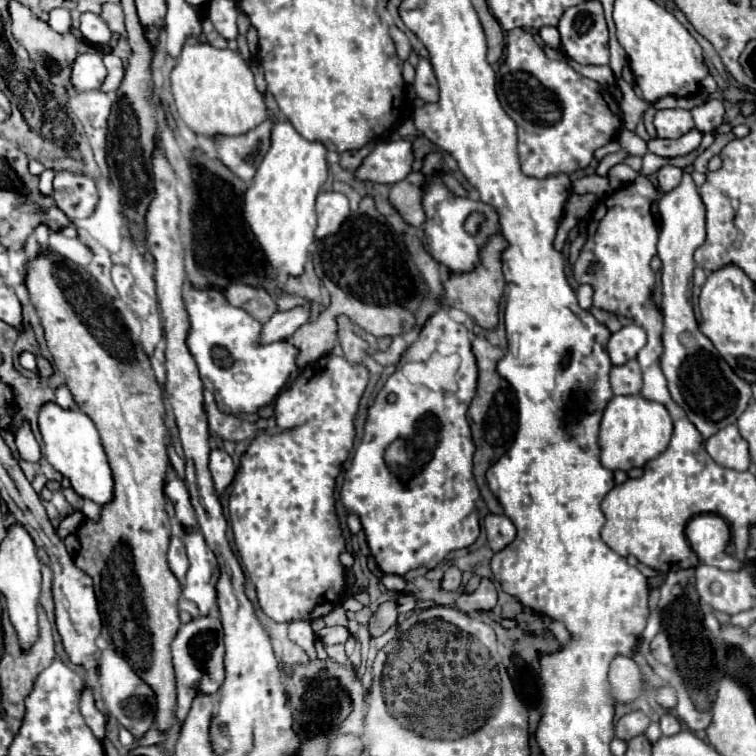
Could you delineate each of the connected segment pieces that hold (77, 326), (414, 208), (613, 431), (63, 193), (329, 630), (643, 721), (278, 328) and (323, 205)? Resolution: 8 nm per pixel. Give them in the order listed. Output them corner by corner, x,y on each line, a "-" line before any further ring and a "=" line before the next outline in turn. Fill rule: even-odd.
43,251
29,261
25,287
29,291
33,307
41,317
47,347
53,355
55,367
63,373
65,385
73,393
77,407
83,413
87,413
99,429
115,481
113,501
101,507
97,521
87,519
77,531
81,547
75,553
75,565
87,575
91,575
115,651
129,661
133,671
145,683
153,687
159,707
157,727
167,731
175,723
173,711
177,693
171,661
171,641
181,625
177,609
181,585
175,579
175,575
171,575
171,569
167,565
171,523
165,511
167,497
163,491
163,483
167,483
169,471
169,455
165,443
169,431
165,427
165,403
161,385
155,379
147,353
141,349
139,343
131,341
125,323
121,321
119,313
111,307
111,299
101,293
99,283
93,277
89,277
89,273
85,273
79,265
75,265
73,261
57,261
55,253
=
409,173
403,181
393,183
389,191
389,199
393,207
405,217
409,225
423,225
427,215
421,205
423,197
423,185
425,185
425,175
423,173
=
621,395
613,397
601,419
599,427
599,461
603,467
615,471
629,471
633,467
643,467
643,463
655,459
655,455
667,449
671,441
671,417
661,403
643,399
641,395
=
59,171
53,181
53,199
67,217
81,219
93,215
99,193
95,181
89,175
=
325,627
317,633
325,645
335,645
335,643
345,643
351,633
347,627
=
633,711
633,713
627,713
623,715
617,725
615,725
615,735
623,741
629,741
631,737
637,737
637,735
643,735
645,729
649,727
651,719
643,713
643,711
=
309,305
295,307
285,313
275,313
267,323
263,323
259,343
273,343
279,339
287,339
299,329
299,325
307,321
309,321
=
321,191
317,195
317,229
315,237
325,239
339,231
341,223
349,215
349,201
343,193

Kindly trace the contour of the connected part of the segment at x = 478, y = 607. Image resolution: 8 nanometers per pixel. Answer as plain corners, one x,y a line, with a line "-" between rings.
481,579
481,585
473,593
461,593
455,599
455,607
465,613
489,611
497,605
497,591
489,579

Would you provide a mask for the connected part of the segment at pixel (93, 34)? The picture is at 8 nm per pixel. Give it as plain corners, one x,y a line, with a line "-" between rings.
83,13
81,15
81,27
79,31
83,33
83,37
87,41
91,41
93,45
99,45
99,43
107,43
111,39
111,31
107,27
107,23
95,15
95,13

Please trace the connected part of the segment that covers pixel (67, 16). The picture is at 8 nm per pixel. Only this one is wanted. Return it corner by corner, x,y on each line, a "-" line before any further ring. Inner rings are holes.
51,9
49,11
49,25
57,33
69,33
71,31
71,13
67,9

